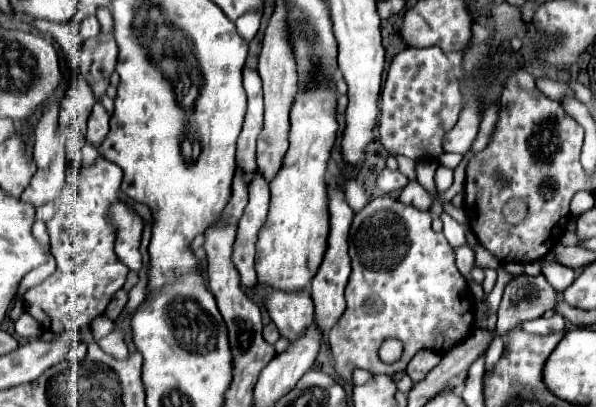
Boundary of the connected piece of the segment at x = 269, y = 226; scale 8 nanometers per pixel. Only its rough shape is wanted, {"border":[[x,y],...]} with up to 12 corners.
{"border":[[334,81],[298,91],[258,283],[310,287],[326,251]]}

